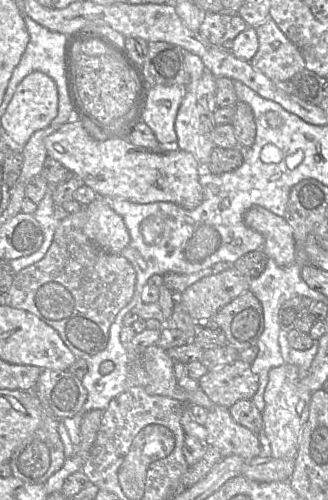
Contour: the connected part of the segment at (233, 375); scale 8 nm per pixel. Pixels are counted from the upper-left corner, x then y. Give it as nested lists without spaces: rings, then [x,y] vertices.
[[[241,359],[208,371],[199,380],[200,389],[206,393],[211,401],[226,408],[232,407],[239,400],[252,400],[259,388],[259,377],[252,371],[251,364]]]

